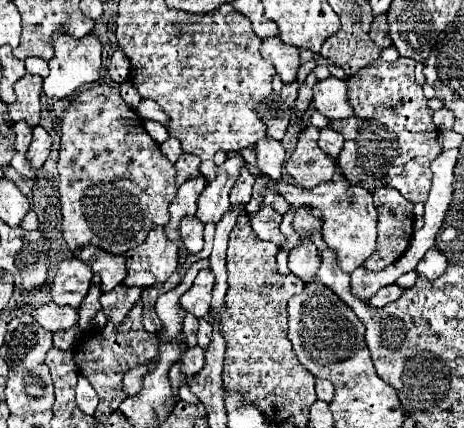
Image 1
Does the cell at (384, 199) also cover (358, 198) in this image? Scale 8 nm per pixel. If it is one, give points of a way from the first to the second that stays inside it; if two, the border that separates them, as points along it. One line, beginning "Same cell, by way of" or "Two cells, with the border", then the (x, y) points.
Two cells, with the border (363, 266), (369, 259), (369, 256), (375, 251), (378, 236), (378, 214), (372, 193)

